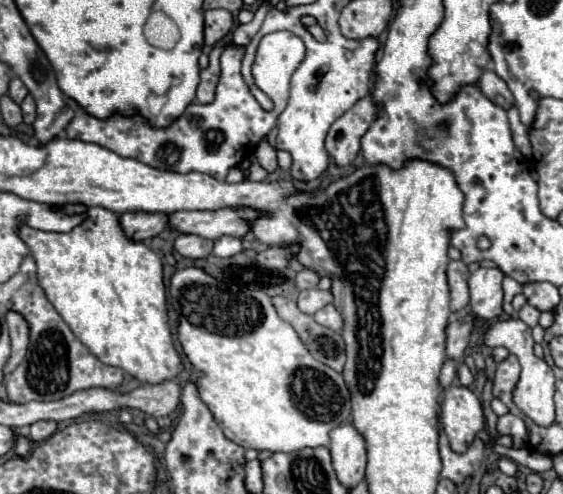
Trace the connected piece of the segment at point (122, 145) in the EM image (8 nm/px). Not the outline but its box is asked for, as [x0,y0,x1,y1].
[66,43,278,181]

